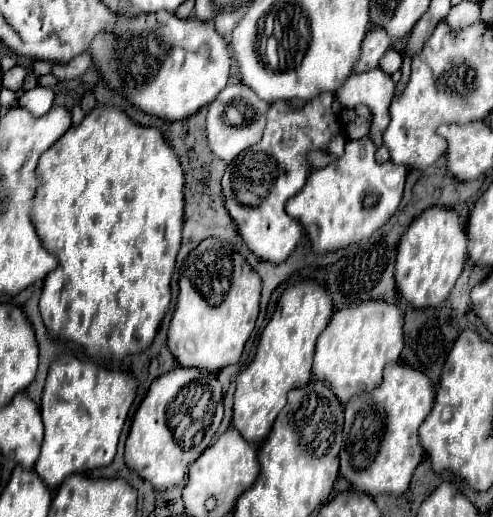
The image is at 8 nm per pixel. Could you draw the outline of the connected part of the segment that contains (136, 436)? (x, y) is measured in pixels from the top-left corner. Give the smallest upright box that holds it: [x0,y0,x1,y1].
[126,367,222,489]

